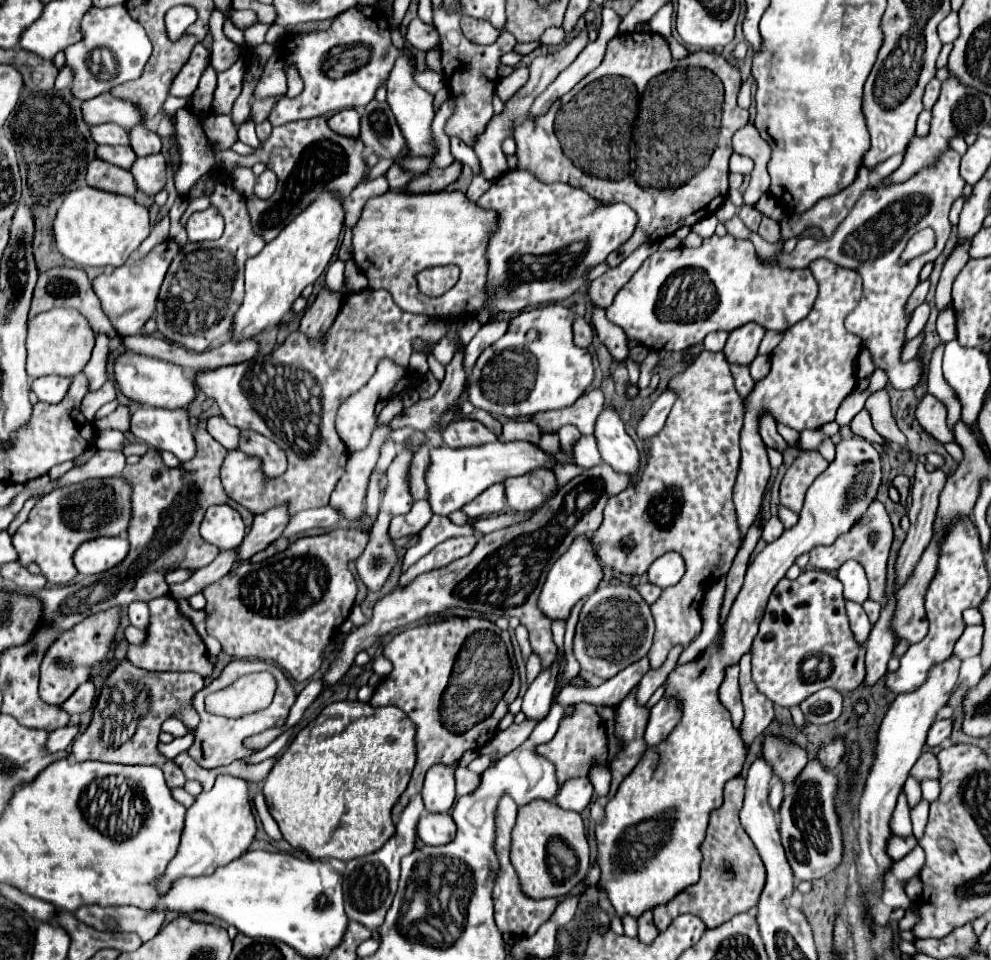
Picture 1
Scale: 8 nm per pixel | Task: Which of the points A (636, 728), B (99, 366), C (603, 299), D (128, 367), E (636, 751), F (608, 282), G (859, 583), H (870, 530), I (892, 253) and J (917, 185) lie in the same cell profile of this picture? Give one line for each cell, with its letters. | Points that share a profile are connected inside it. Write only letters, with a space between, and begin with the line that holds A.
A E
B
C F
D
G
H
I J

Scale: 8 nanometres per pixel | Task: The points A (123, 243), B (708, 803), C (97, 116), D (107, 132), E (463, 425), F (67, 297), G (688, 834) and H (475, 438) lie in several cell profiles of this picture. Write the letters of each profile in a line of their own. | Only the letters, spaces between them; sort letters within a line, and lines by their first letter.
A
B G
C
D
E H
F

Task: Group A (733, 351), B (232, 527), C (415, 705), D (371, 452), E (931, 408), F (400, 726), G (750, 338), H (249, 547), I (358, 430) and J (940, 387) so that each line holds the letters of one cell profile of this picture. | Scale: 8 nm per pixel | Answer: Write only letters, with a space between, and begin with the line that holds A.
A G
B
C
D
E
F
H
I
J

